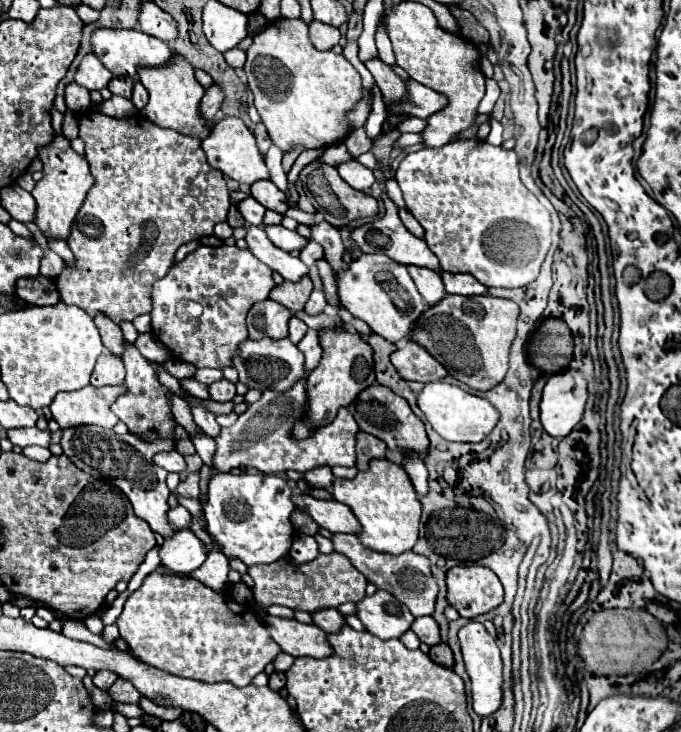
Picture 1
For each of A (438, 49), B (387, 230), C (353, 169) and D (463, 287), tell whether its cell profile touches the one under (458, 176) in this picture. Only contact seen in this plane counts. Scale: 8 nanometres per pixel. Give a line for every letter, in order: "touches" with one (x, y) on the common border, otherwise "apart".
A: touches (440, 146)
B: touches (433, 253)
C: apart
D: touches (466, 273)

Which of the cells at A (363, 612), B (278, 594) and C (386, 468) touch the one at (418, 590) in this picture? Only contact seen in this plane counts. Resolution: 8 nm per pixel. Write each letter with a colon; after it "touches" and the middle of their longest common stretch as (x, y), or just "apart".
A: touches (398, 601)
B: touches (352, 564)
C: touches (378, 550)

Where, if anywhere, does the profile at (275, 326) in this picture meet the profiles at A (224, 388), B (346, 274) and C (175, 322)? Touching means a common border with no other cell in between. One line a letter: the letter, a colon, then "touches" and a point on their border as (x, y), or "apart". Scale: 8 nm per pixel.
A: apart
B: apart
C: touches (247, 313)

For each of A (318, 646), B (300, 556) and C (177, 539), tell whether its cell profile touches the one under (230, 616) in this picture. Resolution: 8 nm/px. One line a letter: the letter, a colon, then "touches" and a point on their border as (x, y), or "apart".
A: touches (271, 635)
B: apart
C: touches (174, 570)

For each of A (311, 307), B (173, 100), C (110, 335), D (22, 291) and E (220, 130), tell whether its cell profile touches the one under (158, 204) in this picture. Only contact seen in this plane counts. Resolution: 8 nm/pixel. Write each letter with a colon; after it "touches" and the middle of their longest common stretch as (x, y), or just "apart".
A: apart
B: touches (169, 128)
C: touches (106, 316)
D: touches (57, 289)
E: touches (209, 162)

